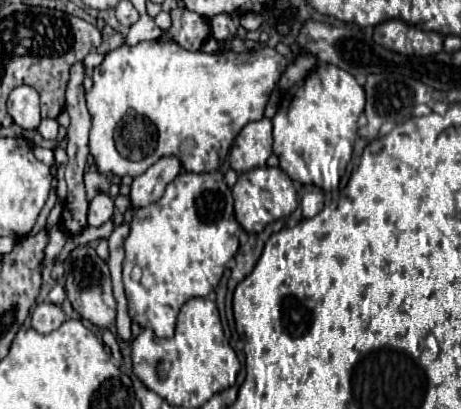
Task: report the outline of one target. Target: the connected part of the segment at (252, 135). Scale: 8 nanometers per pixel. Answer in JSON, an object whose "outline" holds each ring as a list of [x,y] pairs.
{"outline":[[[255,120],[243,126],[243,132],[235,138],[235,144],[229,152],[229,164],[233,170],[247,172],[251,168],[265,166],[267,158],[271,156],[271,120]]]}

